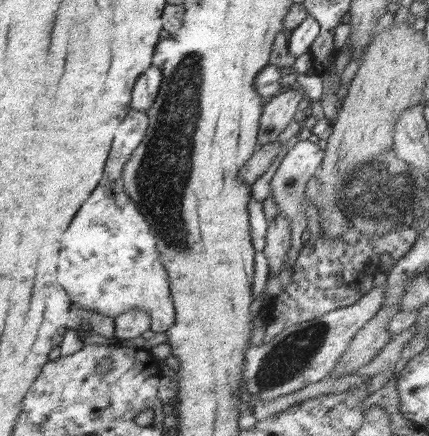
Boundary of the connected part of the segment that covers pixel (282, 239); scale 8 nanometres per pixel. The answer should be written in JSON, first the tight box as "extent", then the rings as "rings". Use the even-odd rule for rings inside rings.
{"extent":[261,215,290,275],"rings":[[[276,215],[267,228],[265,236],[265,247],[261,250],[268,260],[269,273],[278,275],[284,272],[284,265],[290,250],[290,230],[289,220],[283,215]]]}

